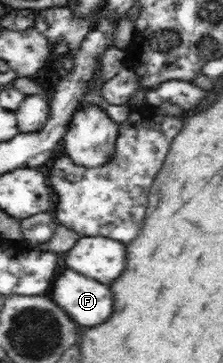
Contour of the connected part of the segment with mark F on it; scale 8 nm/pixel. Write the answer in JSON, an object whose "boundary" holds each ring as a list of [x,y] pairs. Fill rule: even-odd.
{"boundary":[[[63,271],[51,285],[51,299],[79,325],[99,325],[113,311],[109,287],[95,279],[87,279],[75,271]]]}

